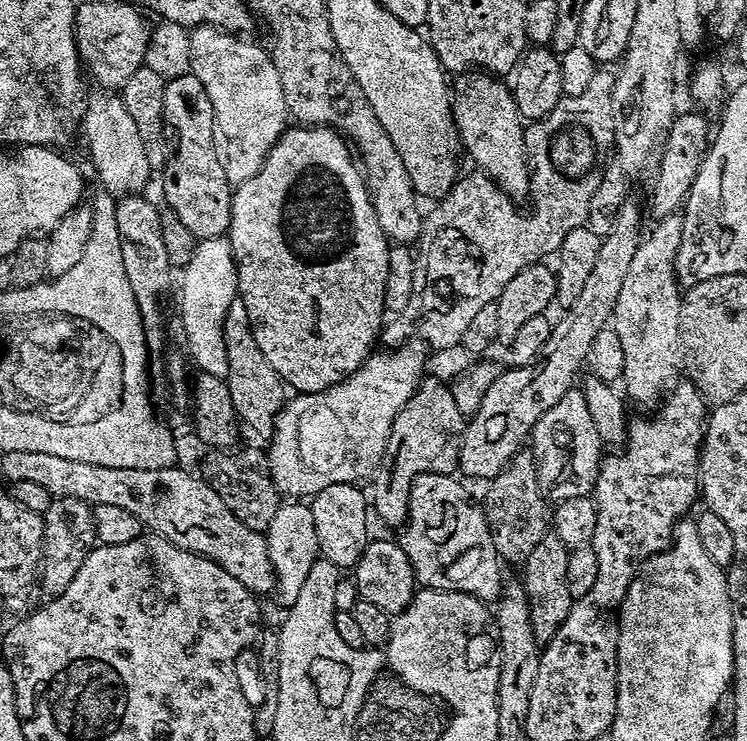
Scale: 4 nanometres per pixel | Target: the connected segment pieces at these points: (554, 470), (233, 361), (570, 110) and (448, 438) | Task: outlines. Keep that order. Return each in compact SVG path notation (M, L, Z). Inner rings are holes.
M573 386L532 428L530 437L532 459L536 461L536 477L540 490L549 501L587 496L596 487L602 459L602 445L594 418L586 407L586 398L579 387ZM532 444L532 445L531 445ZM601 451L601 452L600 452Z
M238 298L231 302L230 308L226 312L224 328L226 358L229 359L228 389L230 390L230 400L234 402L239 423L243 427L245 424L246 427L253 428L258 435L264 436L264 438L271 437L272 430L276 426L276 416L284 409L286 403L286 395L284 396L286 385L274 370L274 366L270 366L270 362L266 362L266 358L262 355L262 350L258 350L258 342L252 333L252 323L246 314L246 306Z
M598 70L582 94L561 96L558 106L554 106L546 118L533 120L525 127L524 154L528 162L528 190L532 200L529 216L516 212L517 201L483 174L461 175L452 189L433 203L436 205L429 212L427 209L420 226L420 239L414 248L414 294L410 294L406 310L395 313L383 325L378 340L385 349L398 348L409 342L419 342L436 352L455 349L478 310L494 304L506 282L510 282L518 270L541 263L548 258L544 256L559 253L562 238L566 238L570 230L585 227L592 197L588 175L609 159L614 148L612 91L615 81L615 71Z
M431 376L420 381L410 402L394 418L384 460L370 480L370 508L375 519L377 516L382 523L396 529L408 518L412 483L424 472L455 473L460 463L460 440L464 437L466 418L458 410L458 402L454 402L451 387Z

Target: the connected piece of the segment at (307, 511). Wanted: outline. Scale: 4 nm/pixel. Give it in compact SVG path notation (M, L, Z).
M284 502L280 509L270 518L266 533L270 550L270 566L276 575L274 597L283 606L301 603L305 588L309 587L308 575L312 572L320 556L318 533L314 531L314 514L311 507L304 502Z

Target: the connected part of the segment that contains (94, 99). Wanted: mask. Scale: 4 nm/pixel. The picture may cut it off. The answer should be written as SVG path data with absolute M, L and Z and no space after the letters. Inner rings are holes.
M96 92L87 97L84 118L82 121L82 140L88 143L88 156L92 159L92 168L101 182L100 186L114 196L131 195L139 193L140 189L152 174L146 162L146 150L142 150L142 138L138 135L138 125L126 110L126 102L113 92Z

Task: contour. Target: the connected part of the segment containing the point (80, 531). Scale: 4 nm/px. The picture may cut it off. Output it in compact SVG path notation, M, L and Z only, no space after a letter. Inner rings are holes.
M61 496L53 499L50 510L42 513L44 517L44 556L40 560L39 587L44 587L45 597L62 594L66 586L78 574L78 566L86 562L92 549L97 547L96 523L92 517L92 508L78 498Z

